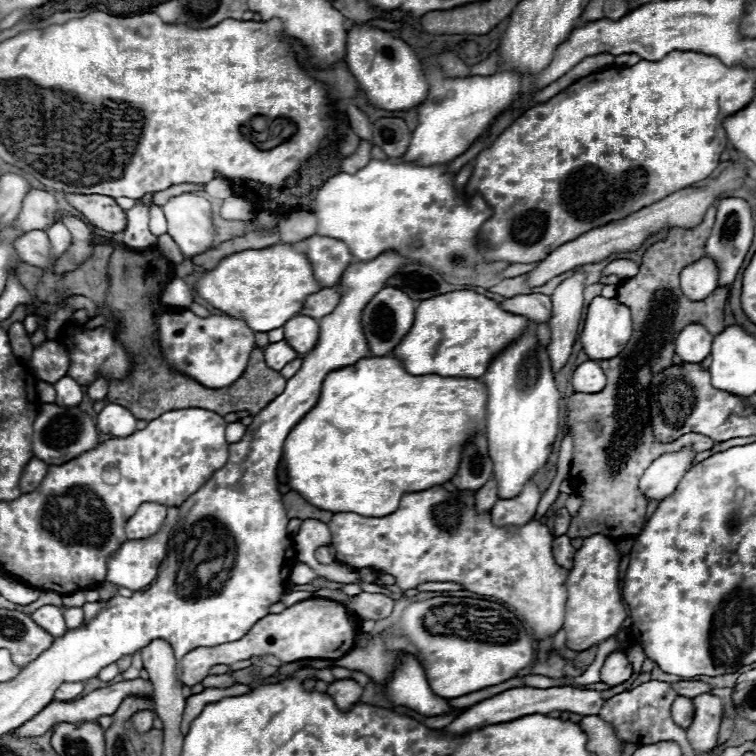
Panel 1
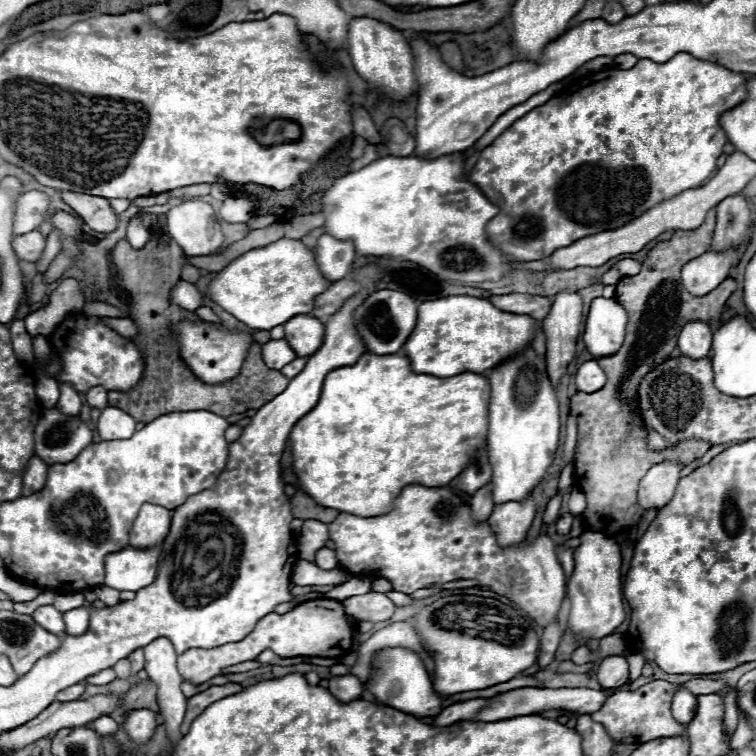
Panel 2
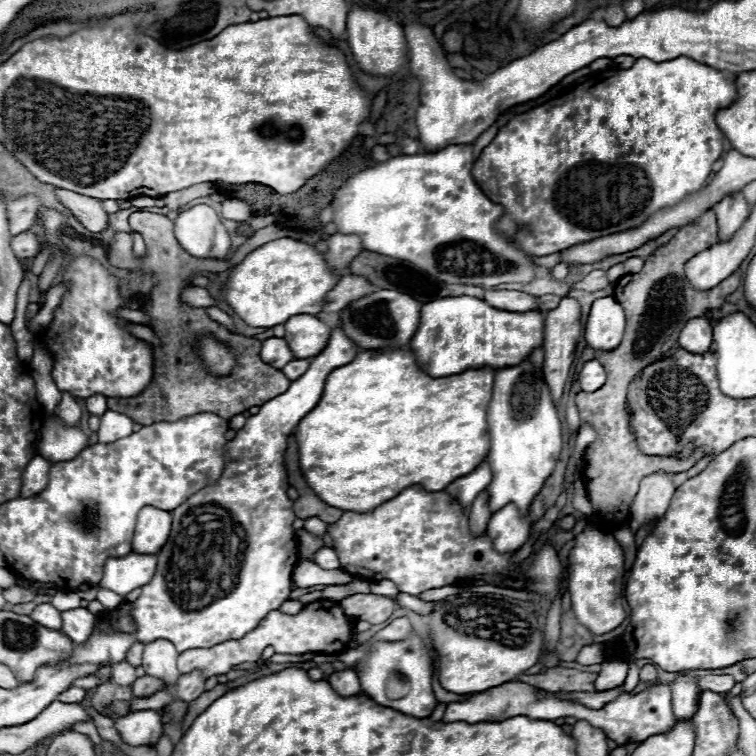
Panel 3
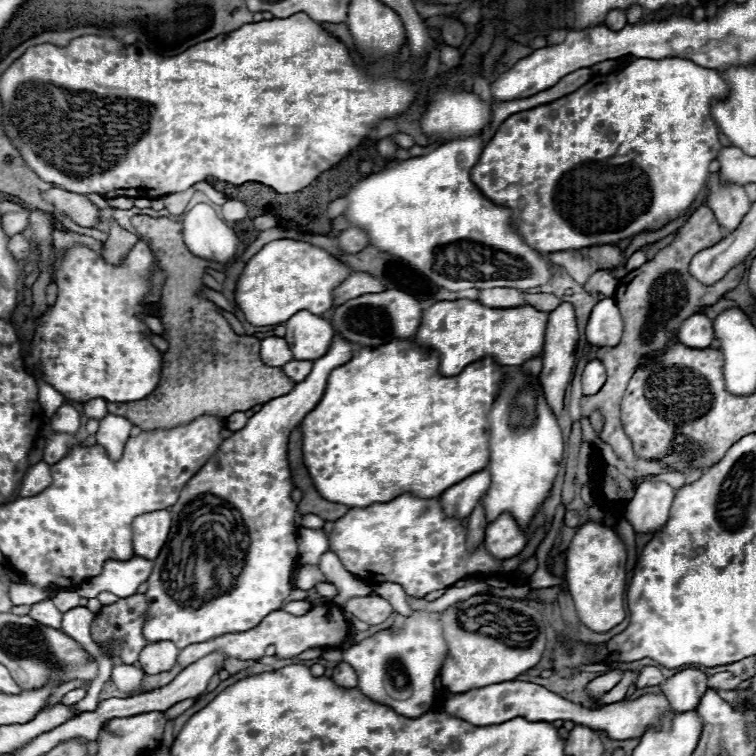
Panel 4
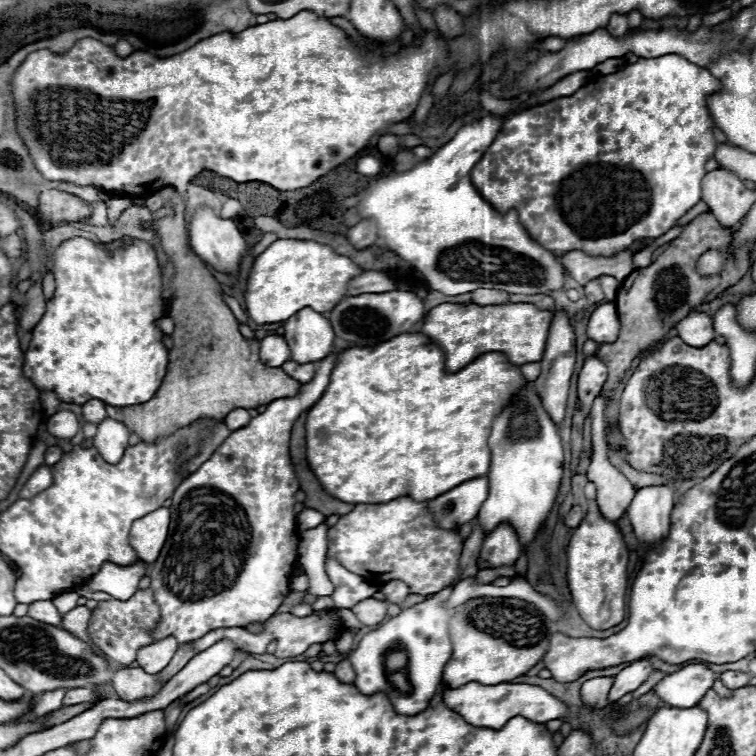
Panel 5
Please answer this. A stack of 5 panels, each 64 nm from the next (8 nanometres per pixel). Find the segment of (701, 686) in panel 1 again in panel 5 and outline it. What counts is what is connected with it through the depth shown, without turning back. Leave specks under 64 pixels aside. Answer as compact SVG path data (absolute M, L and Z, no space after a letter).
M728 670L728 672L722 672L722 674L720 674L720 680L724 682L726 688L736 690L736 688L744 688L744 686L748 686L750 680L752 680L752 676L750 676L750 674L744 674L744 672Z

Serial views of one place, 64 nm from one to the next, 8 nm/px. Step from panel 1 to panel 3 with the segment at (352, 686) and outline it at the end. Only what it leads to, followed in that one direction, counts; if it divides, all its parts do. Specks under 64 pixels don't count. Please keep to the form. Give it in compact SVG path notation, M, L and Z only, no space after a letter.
M346 668L346 670L340 670L340 672L332 672L328 682L332 684L332 688L340 694L340 696L352 696L352 694L358 694L360 692L360 682L358 682L358 676L354 670Z

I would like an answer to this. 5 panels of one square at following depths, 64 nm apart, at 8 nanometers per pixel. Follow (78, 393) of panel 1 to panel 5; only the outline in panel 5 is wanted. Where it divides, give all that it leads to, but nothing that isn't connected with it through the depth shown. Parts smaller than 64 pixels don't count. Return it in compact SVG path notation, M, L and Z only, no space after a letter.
M56 412L50 420L48 420L48 432L56 438L64 438L70 440L76 432L78 432L78 420L72 412Z

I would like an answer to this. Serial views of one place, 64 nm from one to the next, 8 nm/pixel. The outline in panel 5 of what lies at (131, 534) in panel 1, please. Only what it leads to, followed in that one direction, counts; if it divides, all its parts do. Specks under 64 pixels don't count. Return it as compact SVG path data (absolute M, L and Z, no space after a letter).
M158 508L138 520L134 520L130 530L130 546L138 552L140 560L154 562L168 536L170 512L168 508Z

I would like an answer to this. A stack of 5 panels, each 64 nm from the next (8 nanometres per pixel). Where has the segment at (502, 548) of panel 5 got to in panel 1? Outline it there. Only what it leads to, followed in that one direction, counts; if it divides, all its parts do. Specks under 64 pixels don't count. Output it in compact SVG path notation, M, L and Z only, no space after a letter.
M528 482L520 496L510 500L498 500L490 512L494 526L524 526L528 524L540 500L540 492L534 482Z

